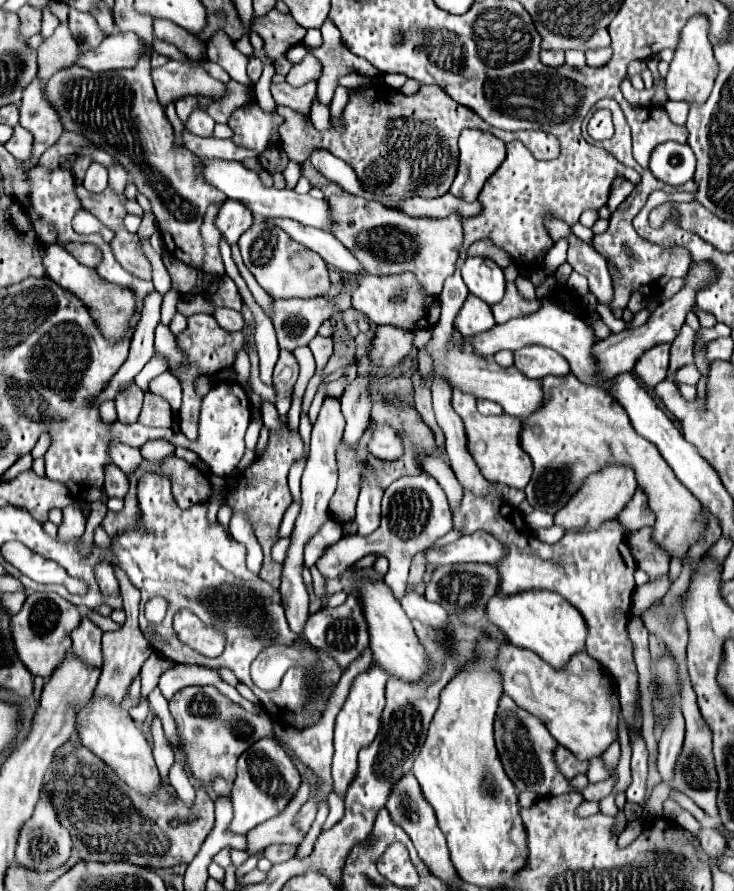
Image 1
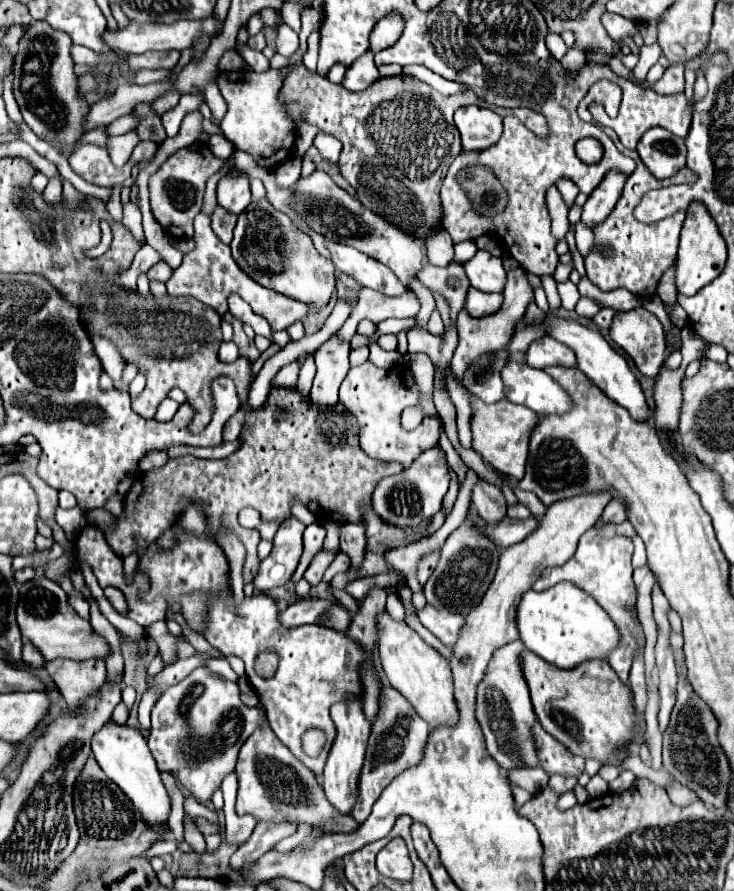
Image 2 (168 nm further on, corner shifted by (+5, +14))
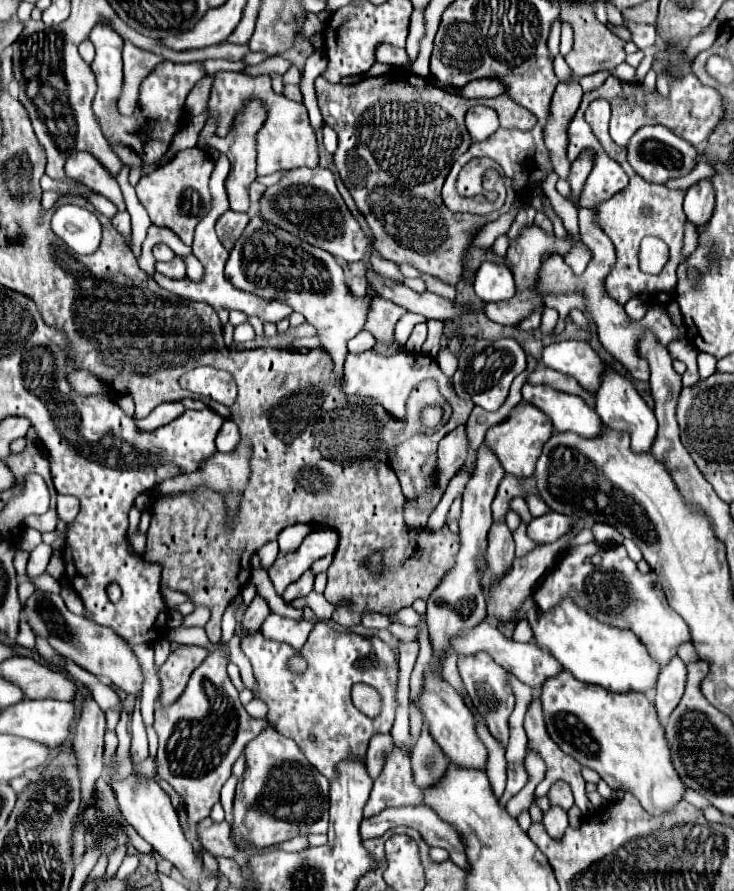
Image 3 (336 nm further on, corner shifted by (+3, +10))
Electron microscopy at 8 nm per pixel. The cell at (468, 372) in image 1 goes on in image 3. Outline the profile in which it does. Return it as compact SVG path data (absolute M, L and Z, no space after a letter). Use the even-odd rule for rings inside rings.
M525 384L521 394L525 402L537 406L551 418L557 432L575 432L585 438L595 438L603 428L597 412L579 396L559 392L543 384Z

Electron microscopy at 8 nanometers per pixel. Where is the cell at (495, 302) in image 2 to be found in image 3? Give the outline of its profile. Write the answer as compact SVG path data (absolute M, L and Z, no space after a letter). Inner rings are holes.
M519 292L515 298L509 298L507 302L485 302L483 314L505 326L515 326L523 318L527 318L539 304L543 304L541 296L535 292Z

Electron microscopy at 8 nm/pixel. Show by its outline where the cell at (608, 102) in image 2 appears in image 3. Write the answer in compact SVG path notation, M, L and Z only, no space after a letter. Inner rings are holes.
M605 98L593 100L589 104L589 108L585 110L585 120L593 128L593 134L599 138L599 142L603 144L607 154L613 160L617 160L631 178L627 188L623 188L611 200L601 202L599 208L597 208L599 226L611 238L611 242L615 244L615 250L617 250L615 270L611 270L609 276L605 278L605 292L607 292L607 296L617 300L619 304L625 304L631 298L641 298L647 306L665 306L671 300L671 296L675 292L675 286L677 286L677 276L675 276L677 266L683 262L681 248L683 248L683 232L685 232L687 218L683 214L681 204L683 204L683 198L685 198L685 190L673 190L673 188L667 188L667 186L649 184L647 180L639 178L639 174L635 174L635 170L631 170L631 164L625 158L627 150L617 146L609 136L609 116L611 116L611 106ZM645 236L657 236L657 238L665 240L665 244L671 250L669 264L665 264L665 268L657 276L655 274L645 274L639 268L639 244Z

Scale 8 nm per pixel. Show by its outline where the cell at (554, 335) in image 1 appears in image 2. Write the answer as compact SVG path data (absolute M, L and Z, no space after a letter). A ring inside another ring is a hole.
M551 312L549 316L545 316L545 326L549 328L549 336L561 340L563 344L567 344L567 346L571 346L571 348L575 350L581 372L583 372L597 388L601 388L601 392L603 392L607 398L611 398L615 404L627 408L633 420L637 420L637 422L649 422L649 416L651 416L649 412L651 412L651 410L649 410L649 406L647 406L647 402L645 402L643 390L641 390L635 374L633 374L631 368L627 366L627 360L625 360L621 354L617 354L617 352L609 346L609 342L607 342L595 328L583 326L583 324L579 324L579 322L575 322L575 320L559 318L559 316L553 314L553 312Z

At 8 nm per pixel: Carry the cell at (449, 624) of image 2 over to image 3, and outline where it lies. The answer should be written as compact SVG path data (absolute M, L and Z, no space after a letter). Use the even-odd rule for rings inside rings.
M485 620L479 624L479 626L473 626L471 630L461 630L455 638L451 638L451 648L455 650L455 654L459 656L467 656L467 654L477 654L477 652L487 652L491 654L491 658L495 662L499 662L503 668L511 670L511 674L515 674L521 682L529 684L531 688L539 688L543 684L545 678L549 676L555 676L559 674L563 668L559 662L555 662L555 658L541 650L539 646L535 644L519 644L519 642L513 642L509 638L505 638L503 634L499 634L499 630L491 624L487 624Z

